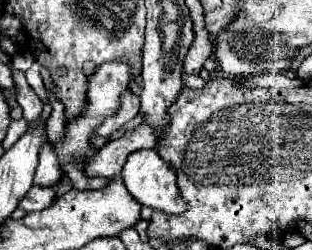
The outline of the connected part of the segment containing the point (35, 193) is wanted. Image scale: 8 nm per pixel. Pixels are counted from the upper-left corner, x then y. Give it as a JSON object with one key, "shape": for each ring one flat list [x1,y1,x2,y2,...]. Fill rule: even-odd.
{"shape":[[33,186,27,196,21,200,19,208,23,208,25,212,39,212,49,208,49,204,53,204,53,200,57,198,55,188,41,188,41,186]]}

